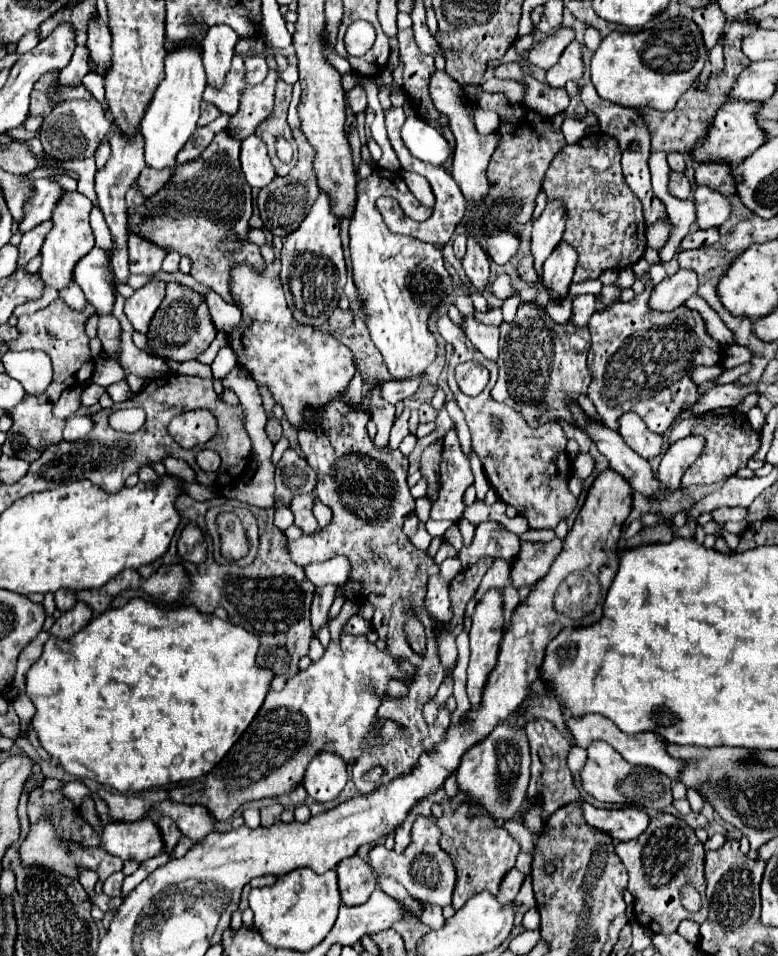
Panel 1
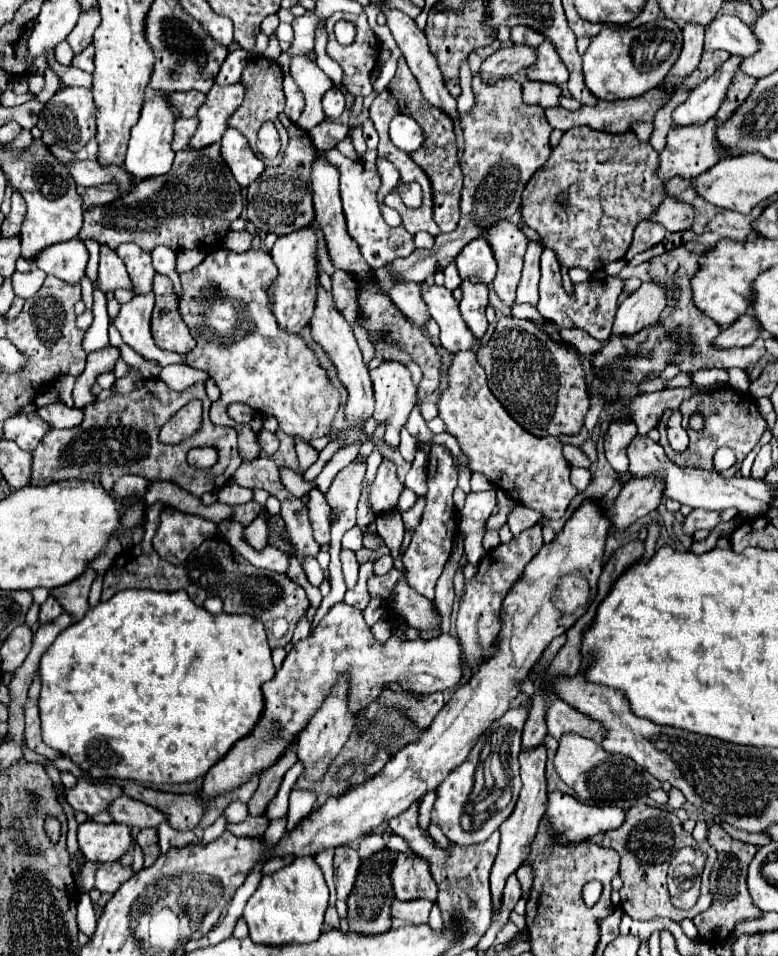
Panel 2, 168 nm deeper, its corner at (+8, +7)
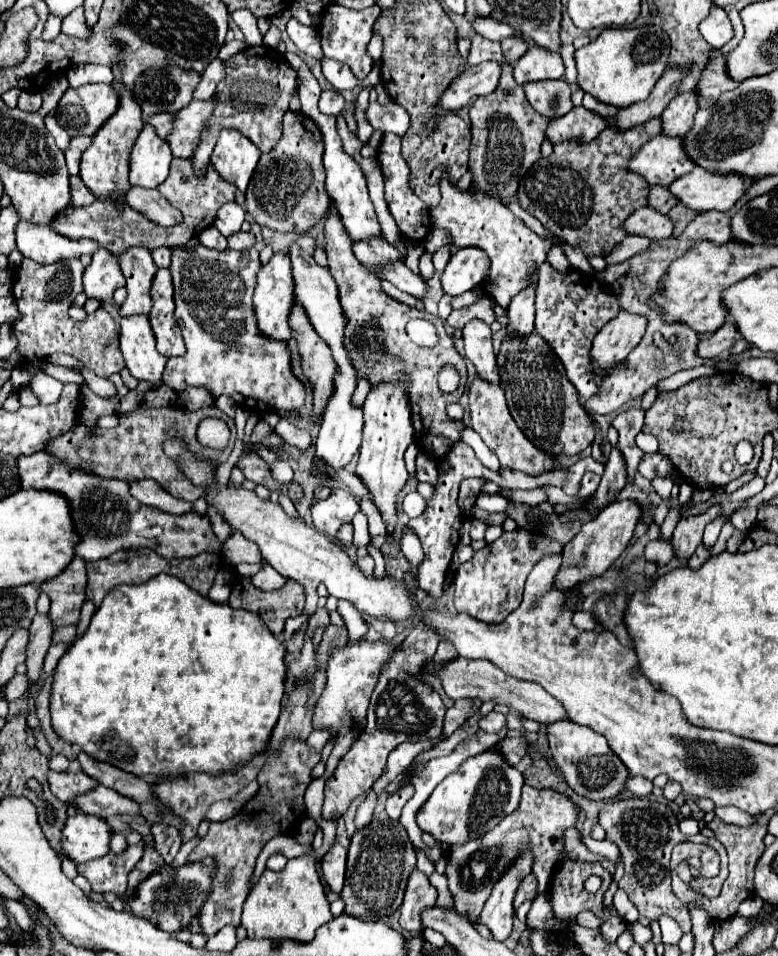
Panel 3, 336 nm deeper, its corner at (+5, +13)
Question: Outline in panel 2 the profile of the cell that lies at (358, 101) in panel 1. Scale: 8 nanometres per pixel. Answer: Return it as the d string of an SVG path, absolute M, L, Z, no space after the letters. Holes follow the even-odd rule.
M330 89L324 99L322 99L322 107L328 119L338 119L344 113L344 93L340 89Z

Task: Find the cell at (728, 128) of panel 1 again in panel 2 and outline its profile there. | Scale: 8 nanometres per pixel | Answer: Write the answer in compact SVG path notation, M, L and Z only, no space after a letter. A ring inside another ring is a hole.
M708 121L708 125L694 125L692 129L676 129L672 127L666 135L666 147L658 153L660 163L658 163L658 177L662 181L668 181L672 177L684 177L684 179L694 179L700 173L708 171L712 165L720 161L720 149L716 149L716 121Z

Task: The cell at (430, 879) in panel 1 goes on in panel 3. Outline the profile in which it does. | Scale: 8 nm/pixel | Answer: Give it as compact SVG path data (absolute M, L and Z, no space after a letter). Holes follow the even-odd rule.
M419 869L411 871L409 881L407 881L407 889L405 889L405 899L401 905L401 927L405 931L419 931L421 927L421 911L425 907L435 905L437 901L437 889L431 887L429 877L425 873L421 873Z

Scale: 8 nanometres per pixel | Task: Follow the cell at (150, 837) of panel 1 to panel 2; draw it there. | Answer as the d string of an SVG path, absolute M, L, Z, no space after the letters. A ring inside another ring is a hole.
M86 821L78 825L78 845L84 855L84 861L106 863L118 861L134 845L130 827L120 823L102 825L96 821Z

